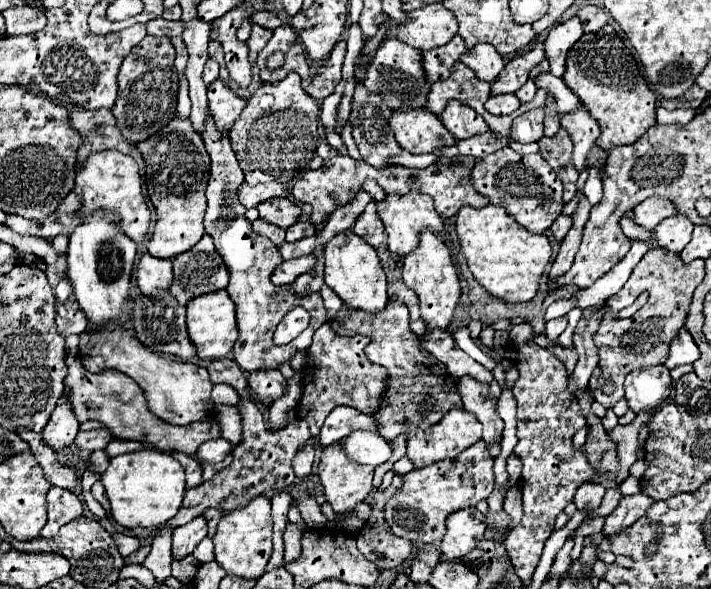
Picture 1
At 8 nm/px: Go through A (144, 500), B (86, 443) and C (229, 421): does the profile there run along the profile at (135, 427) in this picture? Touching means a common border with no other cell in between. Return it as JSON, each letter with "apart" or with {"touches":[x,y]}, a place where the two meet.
{"A":{"touches":[159,448]},"B":{"touches":[109,430]},"C":{"touches":[218,423]}}

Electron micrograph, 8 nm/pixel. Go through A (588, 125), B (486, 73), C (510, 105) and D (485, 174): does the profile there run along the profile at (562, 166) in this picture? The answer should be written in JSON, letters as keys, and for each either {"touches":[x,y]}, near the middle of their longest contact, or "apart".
{"A":{"touches":[572,148]},"B":"apart","C":"apart","D":{"touches":[556,174]}}

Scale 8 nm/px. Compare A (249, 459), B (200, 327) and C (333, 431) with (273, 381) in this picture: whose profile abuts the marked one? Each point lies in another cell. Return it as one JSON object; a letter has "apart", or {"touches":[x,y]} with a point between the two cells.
{"A":{"touches":[250,390]},"B":"apart","C":"apart"}

